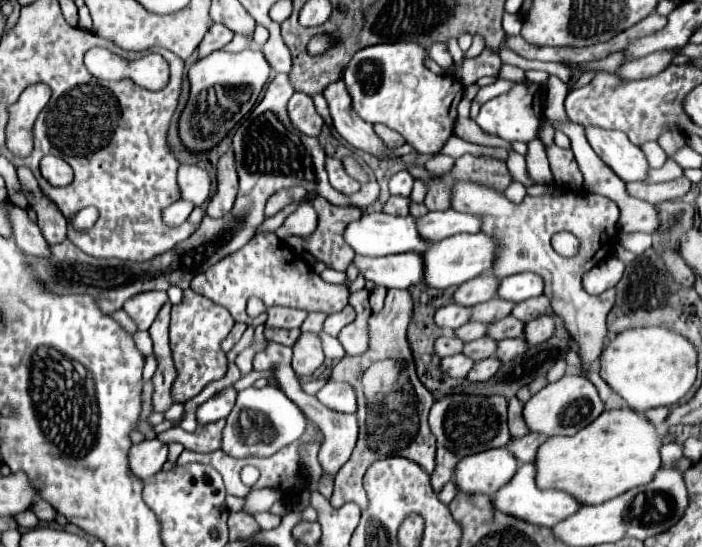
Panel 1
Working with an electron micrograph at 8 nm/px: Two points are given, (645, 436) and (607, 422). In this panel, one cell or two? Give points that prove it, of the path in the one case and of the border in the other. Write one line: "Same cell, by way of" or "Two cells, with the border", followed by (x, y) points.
Same cell, by way of (626, 433)

